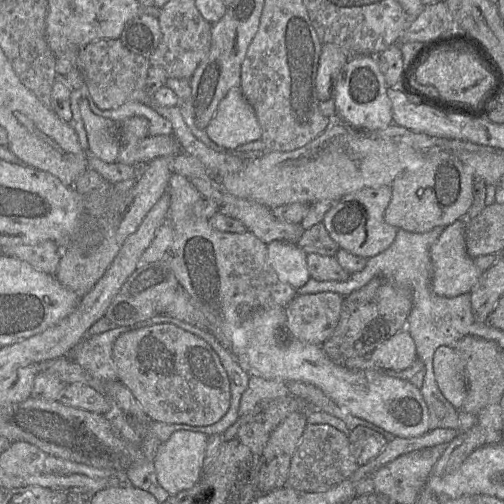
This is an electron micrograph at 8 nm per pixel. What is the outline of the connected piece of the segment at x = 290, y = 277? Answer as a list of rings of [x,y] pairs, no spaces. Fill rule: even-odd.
[[[273,241],[267,244],[267,255],[272,271],[293,288],[310,279],[306,253],[296,243]]]

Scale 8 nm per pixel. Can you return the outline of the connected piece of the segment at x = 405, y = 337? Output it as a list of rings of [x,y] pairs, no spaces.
[[[405,330],[392,335],[369,354],[369,360],[381,370],[404,370],[417,358],[414,341]]]

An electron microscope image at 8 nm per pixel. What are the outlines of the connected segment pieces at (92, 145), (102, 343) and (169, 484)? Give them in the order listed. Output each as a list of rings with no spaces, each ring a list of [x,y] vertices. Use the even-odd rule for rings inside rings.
[[[85,97],[78,102],[80,114],[86,121],[86,134],[89,144],[89,152],[106,163],[116,162],[122,143],[118,138],[117,123],[94,114]]]
[[[133,325],[120,326],[98,335],[86,336],[69,355],[63,357],[70,358],[72,361],[81,366],[81,368],[86,369],[95,381],[116,381],[118,380],[118,375],[112,358],[113,344],[121,334],[131,331],[130,326]]]
[[[177,430],[159,446],[154,457],[157,481],[169,495],[193,487],[203,472],[208,435]]]

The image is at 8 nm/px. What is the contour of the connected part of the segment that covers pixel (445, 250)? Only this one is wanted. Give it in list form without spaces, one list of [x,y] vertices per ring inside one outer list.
[[[464,217],[443,227],[438,239],[430,248],[431,289],[439,296],[455,297],[460,294],[470,293],[483,273],[466,251],[465,231],[467,222],[468,218]]]

